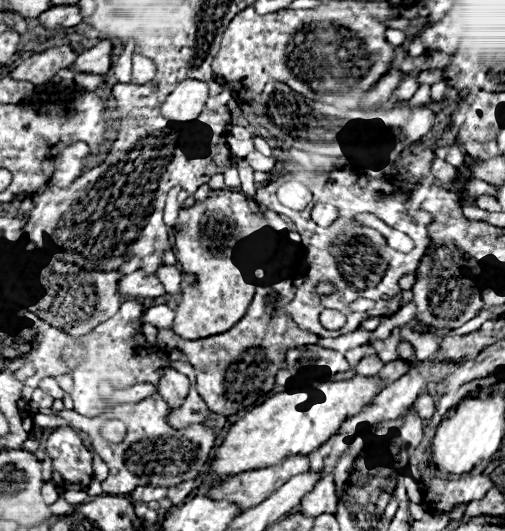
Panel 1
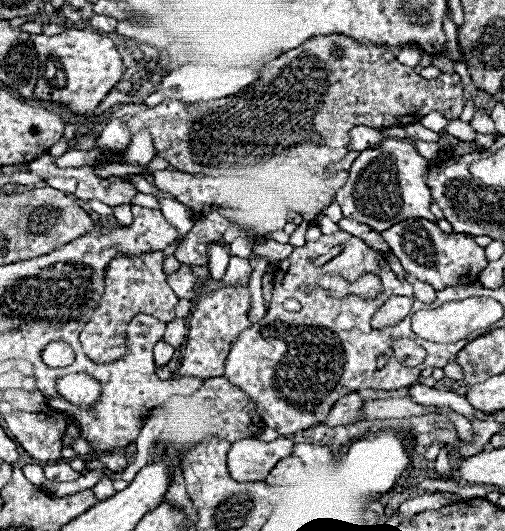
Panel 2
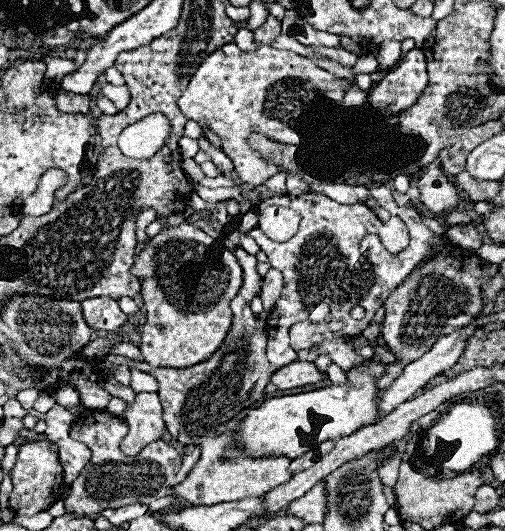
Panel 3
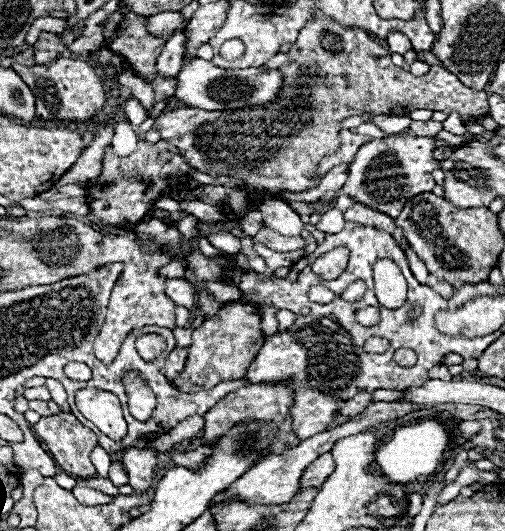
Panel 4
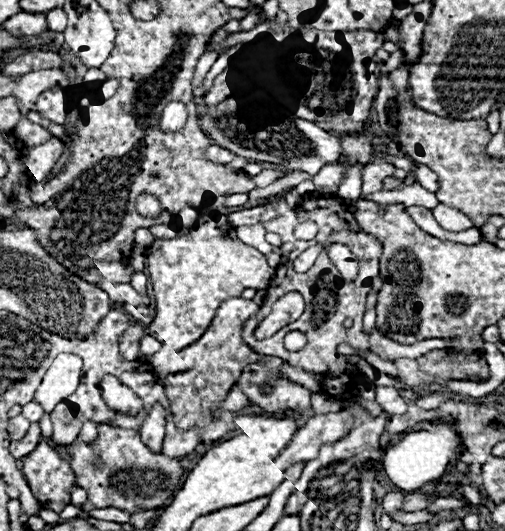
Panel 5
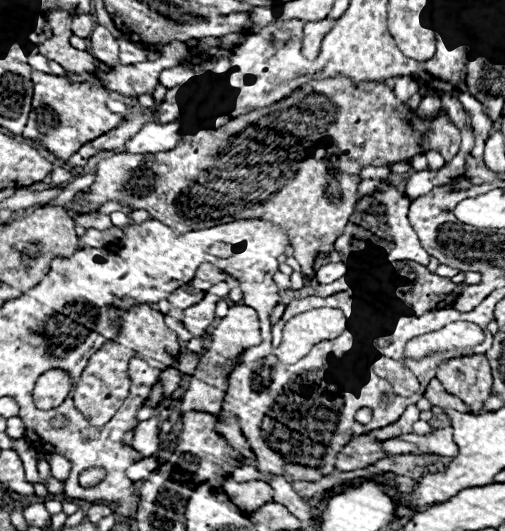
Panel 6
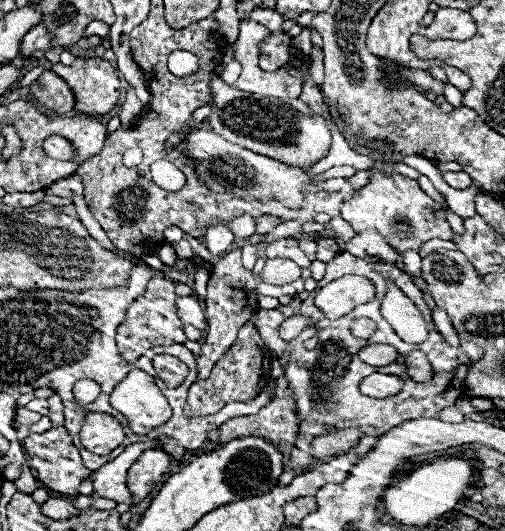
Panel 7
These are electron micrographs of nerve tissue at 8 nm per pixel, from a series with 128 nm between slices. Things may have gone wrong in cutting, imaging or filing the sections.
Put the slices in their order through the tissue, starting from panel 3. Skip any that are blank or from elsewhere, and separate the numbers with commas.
3, 1, 5, 7, 4, 2, 6

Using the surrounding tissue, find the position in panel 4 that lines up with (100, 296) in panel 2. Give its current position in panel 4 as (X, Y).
(110, 314)

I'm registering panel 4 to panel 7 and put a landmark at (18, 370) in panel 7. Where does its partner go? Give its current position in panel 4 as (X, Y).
(15, 361)

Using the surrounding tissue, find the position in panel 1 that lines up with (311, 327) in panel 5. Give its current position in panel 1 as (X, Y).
(346, 306)

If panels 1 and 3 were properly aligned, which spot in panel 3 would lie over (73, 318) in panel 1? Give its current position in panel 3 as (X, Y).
(49, 337)

